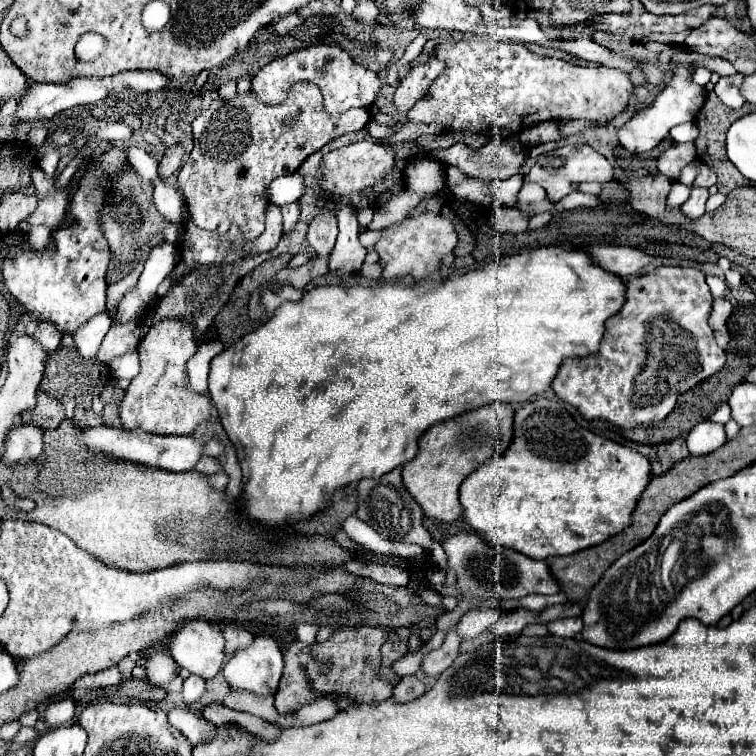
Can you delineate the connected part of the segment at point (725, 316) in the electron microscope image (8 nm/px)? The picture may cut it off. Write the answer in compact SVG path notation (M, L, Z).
M726 298L714 300L714 308L712 308L712 314L710 314L710 326L716 334L716 342L722 350L728 350L730 342L732 342L730 328L728 328L728 320L730 320L732 314L734 314L732 302L728 302Z

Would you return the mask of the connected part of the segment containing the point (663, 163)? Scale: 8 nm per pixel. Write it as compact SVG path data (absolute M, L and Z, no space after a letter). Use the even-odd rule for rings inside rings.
M672 144L657 160L657 169L672 182L679 180L682 168L696 158L696 146L690 144Z

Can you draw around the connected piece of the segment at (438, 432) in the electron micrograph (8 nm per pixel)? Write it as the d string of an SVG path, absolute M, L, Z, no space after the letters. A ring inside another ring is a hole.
M492 402L488 406L444 420L422 434L418 440L418 454L414 460L402 466L402 478L406 490L422 506L426 516L440 522L454 522L462 516L458 488L472 470L508 448L512 442L512 416L514 408L510 404Z

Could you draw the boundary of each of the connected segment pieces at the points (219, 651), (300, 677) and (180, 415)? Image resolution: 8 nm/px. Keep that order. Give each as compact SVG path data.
M190 620L170 636L170 654L190 674L210 680L224 664L224 636L214 622Z
M292 642L284 654L284 674L280 678L280 686L276 692L276 710L278 714L294 714L302 706L322 698L318 690L312 688L312 680L306 674L306 668L300 662L300 654L308 648L308 644Z
M164 320L150 328L140 340L140 374L130 382L122 402L120 420L126 430L142 428L152 434L192 434L198 424L208 422L212 414L212 402L208 396L194 394L188 388L186 362L198 350L190 324L178 320Z

